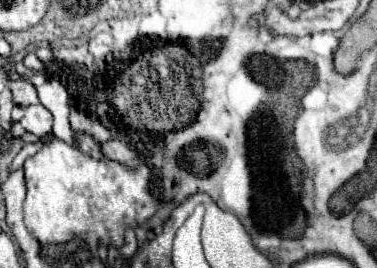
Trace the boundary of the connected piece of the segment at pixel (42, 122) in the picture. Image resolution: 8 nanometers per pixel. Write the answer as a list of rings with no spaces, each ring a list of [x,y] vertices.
[[[35,104],[35,106],[27,106],[23,108],[23,118],[19,120],[19,126],[25,132],[31,132],[35,136],[43,136],[51,132],[53,126],[53,114],[43,106],[43,104]]]

